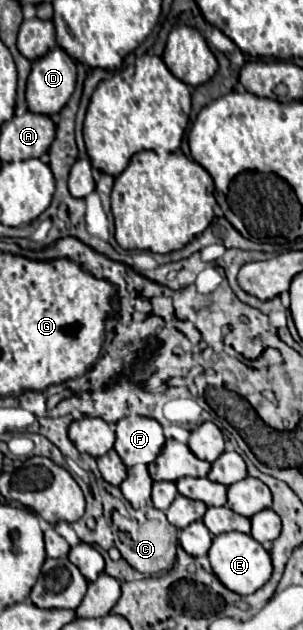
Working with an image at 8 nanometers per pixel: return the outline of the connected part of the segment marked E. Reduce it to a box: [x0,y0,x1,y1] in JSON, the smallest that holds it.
[208,532,272,594]

